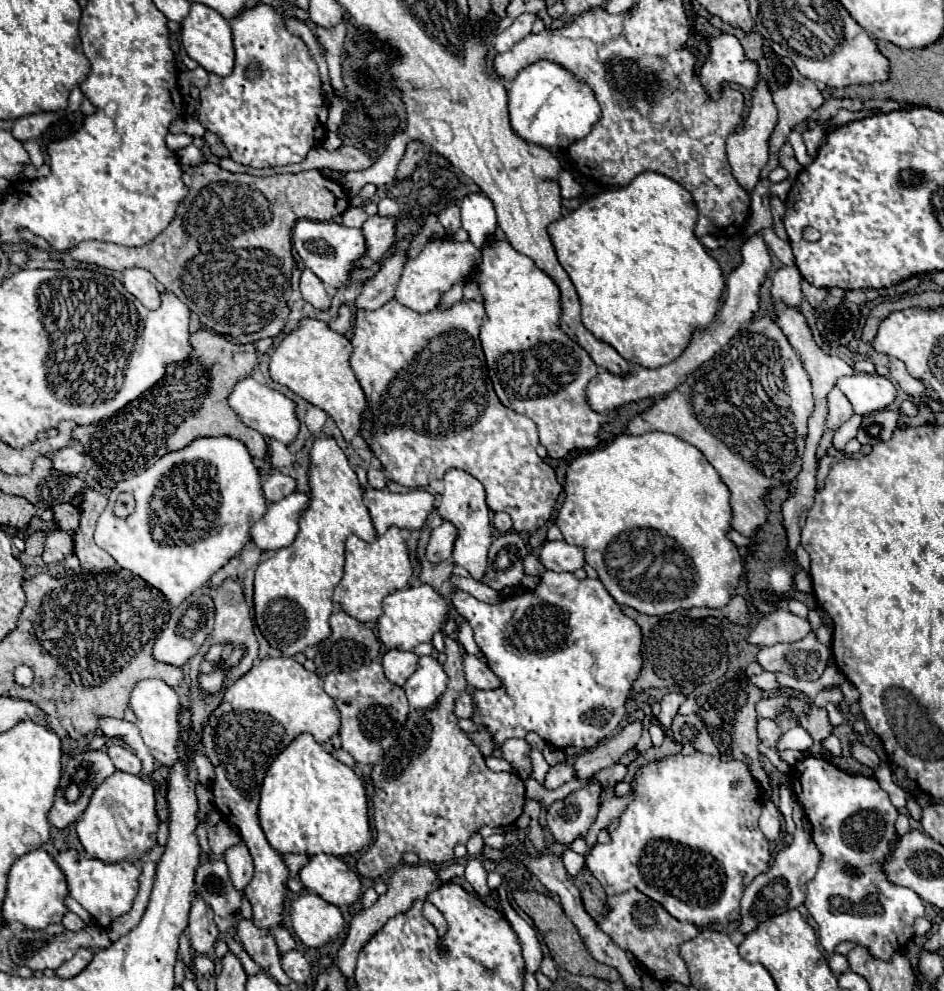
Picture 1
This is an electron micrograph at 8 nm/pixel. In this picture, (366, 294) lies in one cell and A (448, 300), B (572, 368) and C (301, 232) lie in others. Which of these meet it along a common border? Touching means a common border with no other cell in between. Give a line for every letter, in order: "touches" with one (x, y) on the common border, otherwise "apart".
A: apart
B: touches (399, 279)
C: touches (370, 277)

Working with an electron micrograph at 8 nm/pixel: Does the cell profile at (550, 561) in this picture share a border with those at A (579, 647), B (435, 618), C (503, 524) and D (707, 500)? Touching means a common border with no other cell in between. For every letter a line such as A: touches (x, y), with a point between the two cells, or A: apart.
A: touches (559, 571)
B: apart
C: apart
D: touches (579, 546)

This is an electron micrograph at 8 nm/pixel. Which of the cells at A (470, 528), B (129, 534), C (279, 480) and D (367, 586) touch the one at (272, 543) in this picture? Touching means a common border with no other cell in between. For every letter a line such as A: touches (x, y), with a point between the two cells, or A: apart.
A: apart
B: touches (254, 522)
C: touches (281, 499)
D: apart

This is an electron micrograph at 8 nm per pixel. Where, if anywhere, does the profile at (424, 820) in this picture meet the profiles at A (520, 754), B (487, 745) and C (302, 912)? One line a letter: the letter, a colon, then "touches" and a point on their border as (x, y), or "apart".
A: touches (518, 776)
B: touches (475, 745)
C: apart

